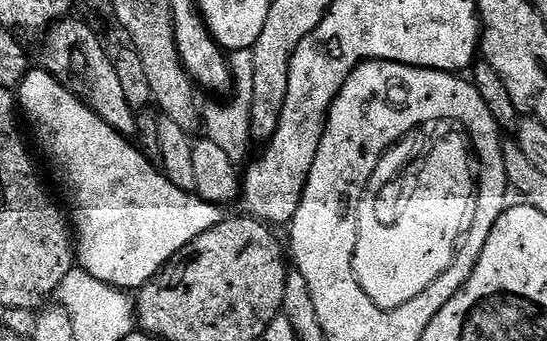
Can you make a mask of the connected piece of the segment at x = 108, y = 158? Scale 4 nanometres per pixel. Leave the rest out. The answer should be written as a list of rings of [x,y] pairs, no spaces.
[[[35,69],[28,70],[27,76],[23,78],[23,82],[17,88],[17,103],[21,108],[22,114],[23,111],[27,114],[27,119],[31,122],[31,127],[35,130],[35,135],[39,138],[39,143],[43,146],[44,153],[51,158],[52,165],[63,174],[63,187],[67,190],[68,197],[71,198],[72,211],[69,211],[69,215],[73,220],[73,235],[77,240],[78,266],[82,270],[88,271],[93,277],[102,279],[105,285],[120,288],[128,293],[134,292],[150,281],[182,247],[189,245],[197,237],[201,237],[201,233],[205,233],[209,229],[213,229],[218,223],[223,222],[225,212],[223,212],[224,208],[220,204],[210,203],[200,199],[194,193],[177,189],[177,185],[173,185],[173,181],[169,181],[160,168],[154,167],[149,160],[143,158],[142,154],[136,153],[136,144],[128,136],[121,135],[109,125],[105,125],[105,121],[101,117],[97,117],[97,113],[90,111],[73,92],[61,86],[46,69],[39,69],[39,71],[35,71]]]

